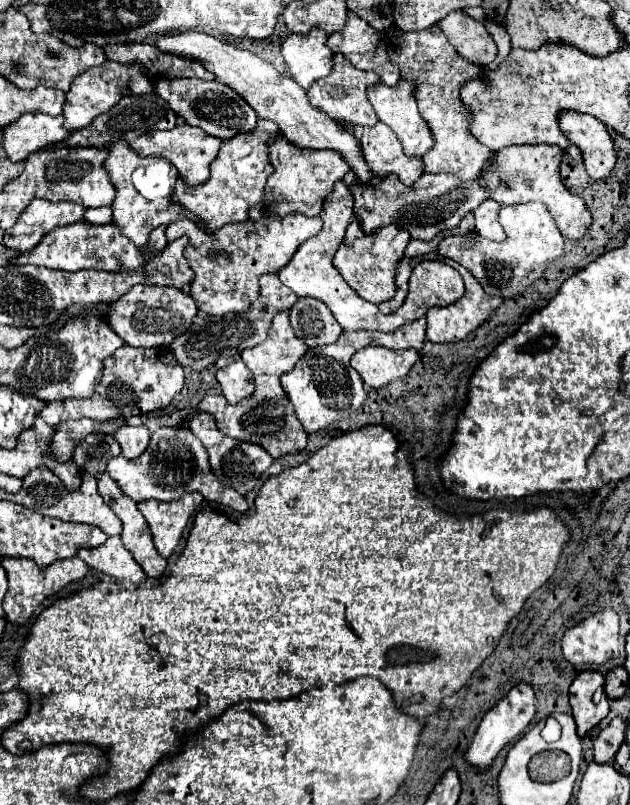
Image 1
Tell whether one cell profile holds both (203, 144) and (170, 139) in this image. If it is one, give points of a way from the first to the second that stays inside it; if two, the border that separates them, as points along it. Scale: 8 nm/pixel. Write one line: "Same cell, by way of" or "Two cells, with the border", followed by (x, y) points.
Same cell, by way of (187, 141)

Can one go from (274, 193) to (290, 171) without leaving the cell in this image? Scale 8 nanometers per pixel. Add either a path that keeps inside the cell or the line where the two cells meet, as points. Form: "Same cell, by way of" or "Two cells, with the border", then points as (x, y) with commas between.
Same cell, by way of (284, 181)

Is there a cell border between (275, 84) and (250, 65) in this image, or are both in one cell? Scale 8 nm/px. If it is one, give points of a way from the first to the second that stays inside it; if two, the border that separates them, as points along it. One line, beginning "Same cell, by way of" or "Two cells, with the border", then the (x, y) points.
Same cell, by way of (264, 73)

